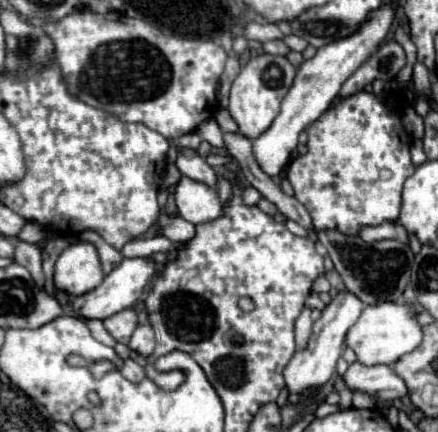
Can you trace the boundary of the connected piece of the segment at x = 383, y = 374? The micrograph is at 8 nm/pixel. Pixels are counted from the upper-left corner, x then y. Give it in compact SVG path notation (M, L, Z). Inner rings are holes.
M355 361L353 365L349 365L343 379L349 389L369 393L377 401L395 401L407 395L405 381L391 369L391 365L367 367Z

